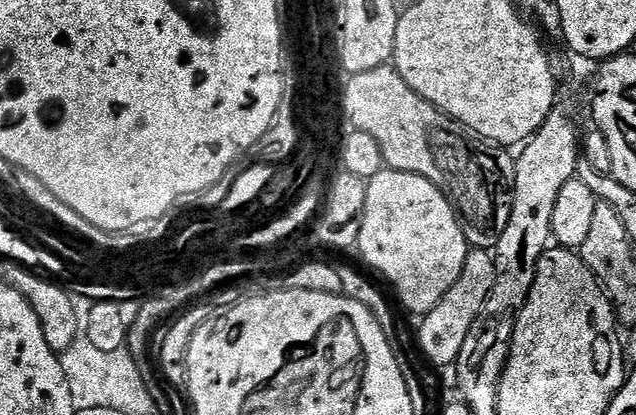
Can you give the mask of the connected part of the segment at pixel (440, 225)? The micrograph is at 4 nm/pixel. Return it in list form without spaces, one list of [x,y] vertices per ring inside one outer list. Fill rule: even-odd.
[[[384,169],[367,180],[365,213],[361,221],[357,251],[363,254],[364,261],[373,270],[380,271],[399,290],[400,301],[416,317],[428,315],[439,304],[441,297],[453,289],[457,277],[461,277],[468,250],[467,238],[451,202],[426,177],[408,171]]]

